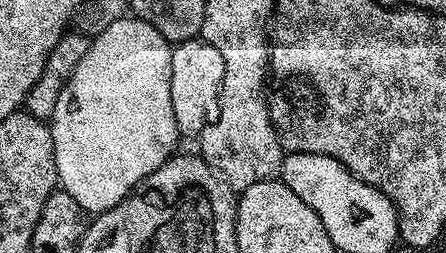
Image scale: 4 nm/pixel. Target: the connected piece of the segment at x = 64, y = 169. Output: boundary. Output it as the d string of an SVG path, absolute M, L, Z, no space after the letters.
M137 18L117 20L91 39L88 54L80 58L80 66L76 66L64 90L60 90L56 110L48 121L61 191L72 194L88 214L115 208L141 180L175 155L180 133L172 114L171 78L171 41L165 40L160 30L148 22Z

